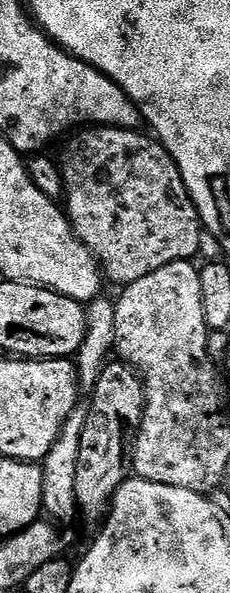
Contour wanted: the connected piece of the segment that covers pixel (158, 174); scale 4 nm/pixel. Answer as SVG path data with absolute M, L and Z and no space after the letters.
M89 126L81 132L65 148L65 157L60 157L59 167L61 176L65 180L65 194L63 197L63 208L69 218L69 223L73 226L73 233L78 236L93 253L94 260L103 269L103 276L106 281L114 280L117 286L124 286L159 270L159 266L167 266L176 260L192 261L193 255L201 248L201 236L203 229L201 219L197 213L195 202L190 198L187 186L177 169L177 163L170 156L167 149L158 142L152 135L144 136L141 130L132 128L111 128L108 126Z

